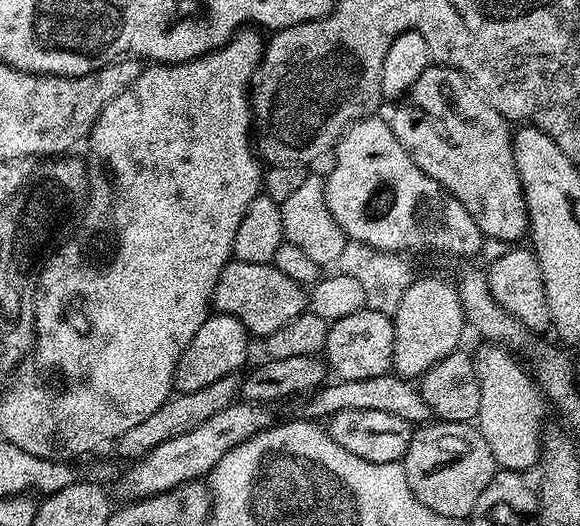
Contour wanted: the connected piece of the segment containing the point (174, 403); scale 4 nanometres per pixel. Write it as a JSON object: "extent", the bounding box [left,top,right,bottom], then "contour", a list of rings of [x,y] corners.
{"extent":[114,373,242,462],"contour":[[[236,373],[226,375],[218,379],[218,383],[210,383],[210,387],[201,387],[199,391],[190,391],[189,393],[176,393],[154,411],[154,415],[142,419],[138,427],[130,427],[121,437],[115,438],[114,446],[125,457],[125,462],[134,462],[145,457],[158,443],[166,443],[166,439],[174,439],[177,435],[186,435],[186,431],[194,431],[194,427],[206,423],[206,419],[218,415],[226,407],[230,407],[240,397],[240,387],[242,381]]]}

